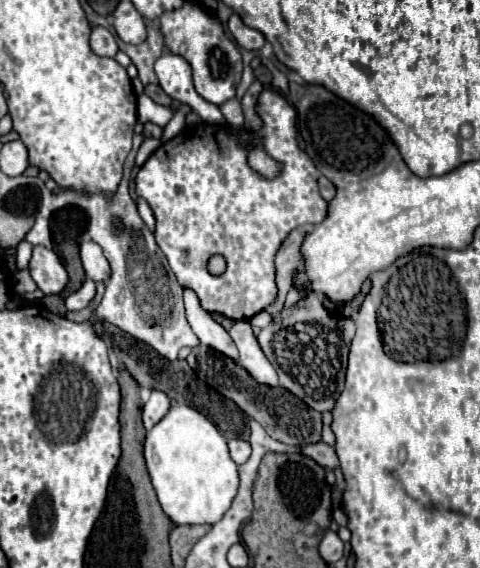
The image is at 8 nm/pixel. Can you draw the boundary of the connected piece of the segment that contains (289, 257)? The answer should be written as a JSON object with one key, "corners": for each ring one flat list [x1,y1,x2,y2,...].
{"corners":[[297,228,293,230,287,240,283,242,281,250,277,252,277,258,275,258,275,266,277,266,277,286,279,286,279,296,277,296,277,302,273,306,267,306,267,314,271,316,277,316,281,314,283,306,285,306,285,296,287,296,287,290,291,288,291,272,299,266,305,264,305,258,301,254,301,244,305,240,307,232]]}

